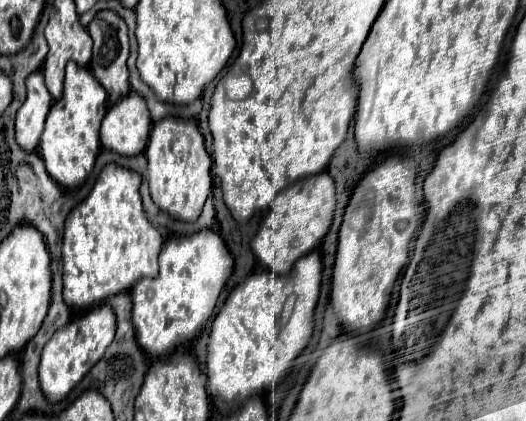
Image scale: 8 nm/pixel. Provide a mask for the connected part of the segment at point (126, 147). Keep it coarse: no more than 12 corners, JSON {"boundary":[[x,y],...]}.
{"boundary":[[143,97],[115,103],[101,147],[123,157],[145,151],[151,119]]}

